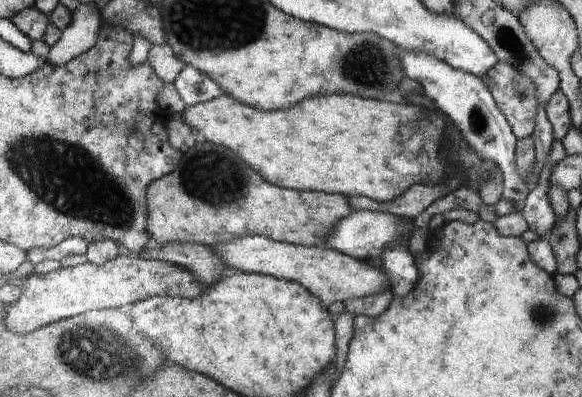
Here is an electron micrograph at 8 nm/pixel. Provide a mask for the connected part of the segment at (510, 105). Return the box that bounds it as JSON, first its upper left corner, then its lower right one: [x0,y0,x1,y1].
[483,61,543,140]

